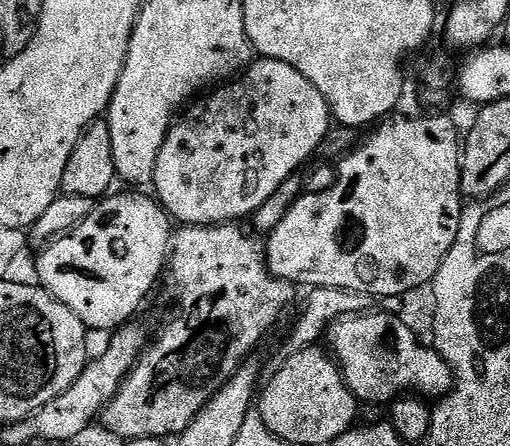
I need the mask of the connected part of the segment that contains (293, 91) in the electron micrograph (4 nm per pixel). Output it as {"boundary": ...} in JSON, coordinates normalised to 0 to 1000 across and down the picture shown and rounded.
{"boundary":[[[498,130],[463,175],[394,220],[331,287],[300,381],[296,419],[308,453],[355,504],[406,509],[473,496],[478,482],[480,489],[494,484],[608,363],[604,357],[614,345],[627,341],[629,321],[649,291],[645,238],[633,209],[625,209],[586,155],[571,155],[571,146],[555,146],[555,137]]]}

